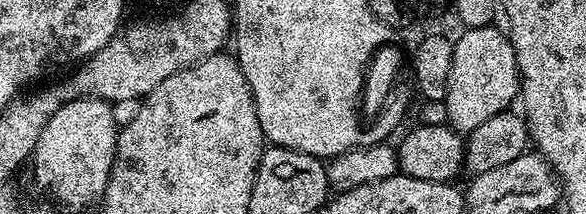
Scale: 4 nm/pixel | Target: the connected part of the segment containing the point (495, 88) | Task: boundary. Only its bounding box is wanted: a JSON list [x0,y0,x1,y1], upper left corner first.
[446,25,520,136]

